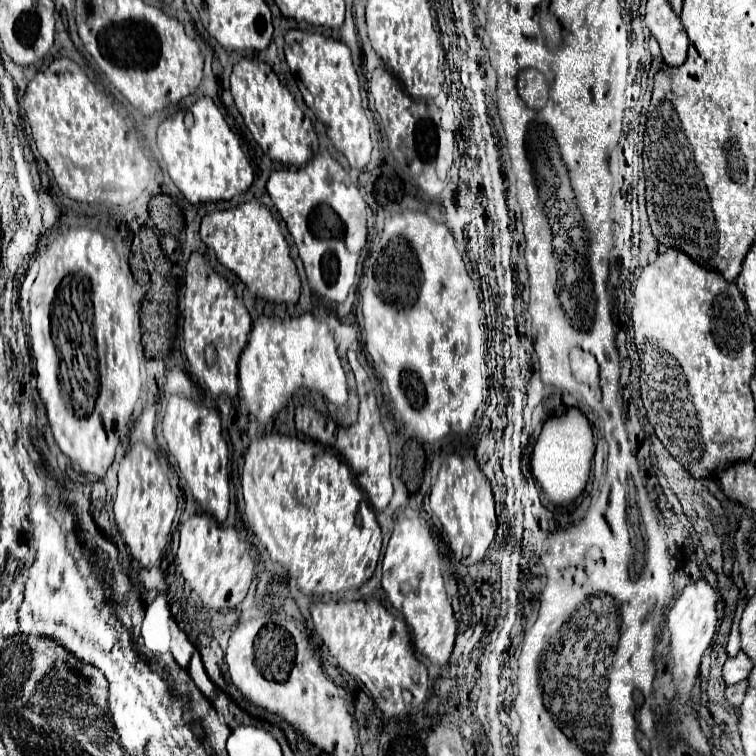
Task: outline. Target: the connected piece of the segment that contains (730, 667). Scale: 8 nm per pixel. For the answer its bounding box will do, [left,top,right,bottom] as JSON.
[723,652,753,686]

